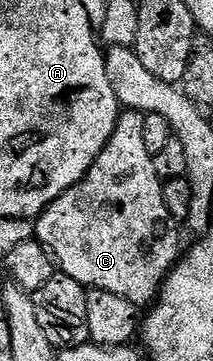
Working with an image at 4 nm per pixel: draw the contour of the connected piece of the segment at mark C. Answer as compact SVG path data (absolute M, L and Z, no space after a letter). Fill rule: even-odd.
M128 110L122 111L117 117L117 125L111 134L111 138L107 142L107 146L103 146L99 158L95 158L95 162L91 166L91 170L87 170L87 174L78 184L71 186L59 198L55 198L55 202L51 202L45 208L44 212L36 217L35 220L35 239L49 251L50 256L52 256L55 261L56 267L60 269L64 275L75 278L75 282L79 282L86 290L90 288L107 290L113 294L119 294L121 298L127 298L127 302L138 306L149 306L156 301L157 293L161 290L161 285L164 284L167 277L169 277L169 272L183 252L183 247L181 248L181 232L177 229L180 228L179 221L172 216L163 200L163 190L161 188L163 181L161 177L157 175L157 171L153 165L153 155L147 150L146 144L143 143L144 121L145 116L142 115L142 113Z

